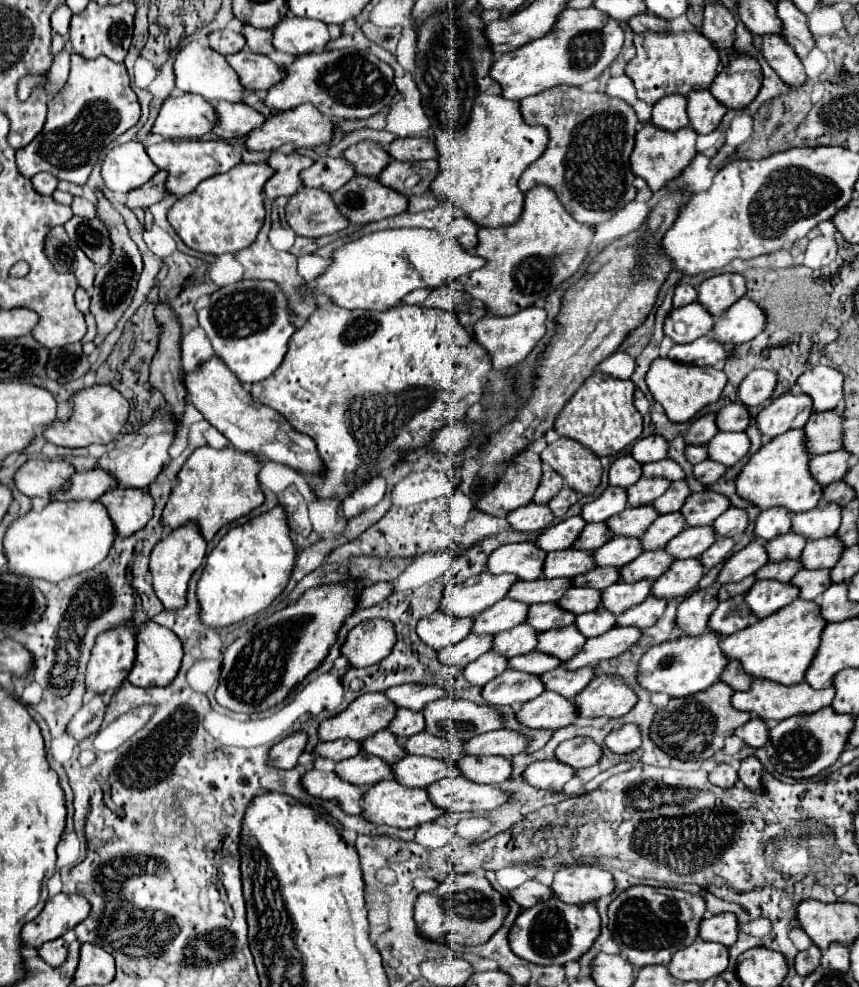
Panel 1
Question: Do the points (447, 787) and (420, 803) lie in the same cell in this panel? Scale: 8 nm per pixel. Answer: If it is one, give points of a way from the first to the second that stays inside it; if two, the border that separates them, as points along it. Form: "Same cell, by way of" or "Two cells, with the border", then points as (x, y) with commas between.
Two cells, with the border (427, 789), (427, 795), (430, 797), (431, 803), (434, 803), (435, 807), (443, 808), (443, 811), (445, 811), (445, 813)

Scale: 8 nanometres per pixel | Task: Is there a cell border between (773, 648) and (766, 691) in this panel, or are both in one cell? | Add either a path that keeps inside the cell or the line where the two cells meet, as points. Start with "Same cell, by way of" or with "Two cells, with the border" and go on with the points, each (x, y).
Two cells, with the border (754, 678), (768, 679), (774, 681), (775, 683), (785, 685), (799, 684), (800, 682), (805, 681)

